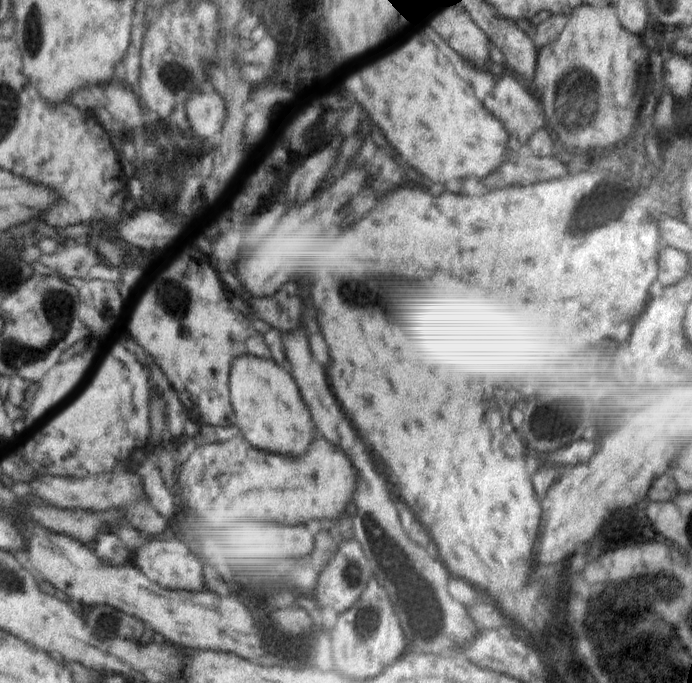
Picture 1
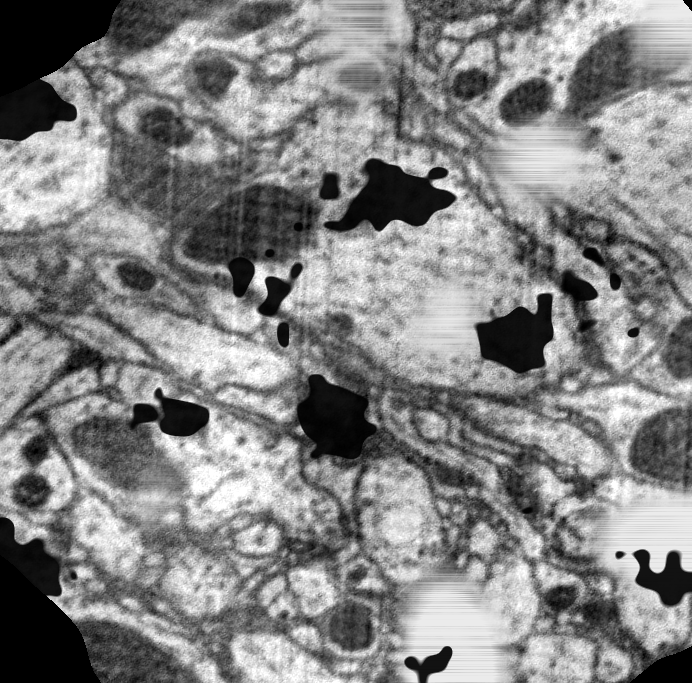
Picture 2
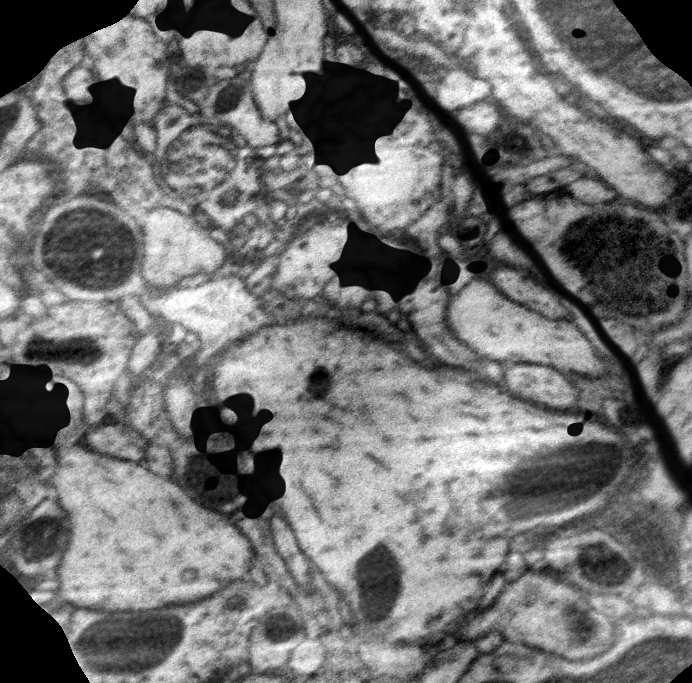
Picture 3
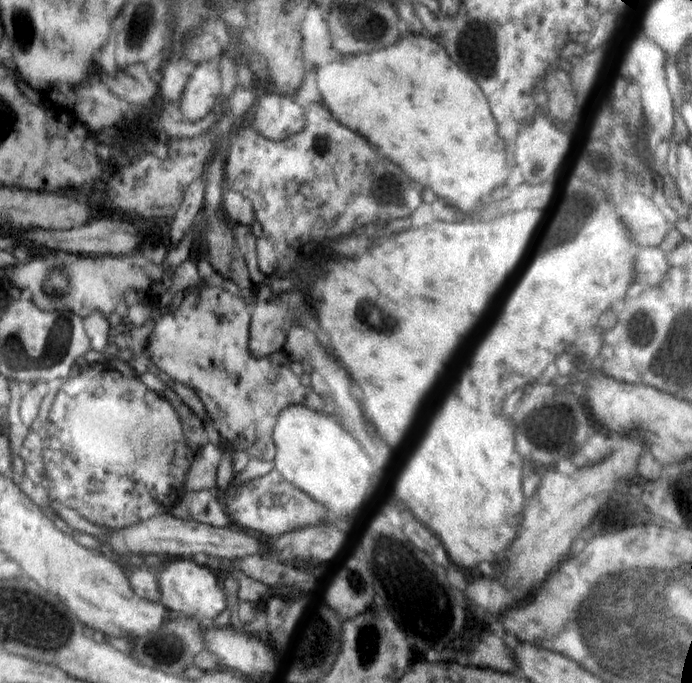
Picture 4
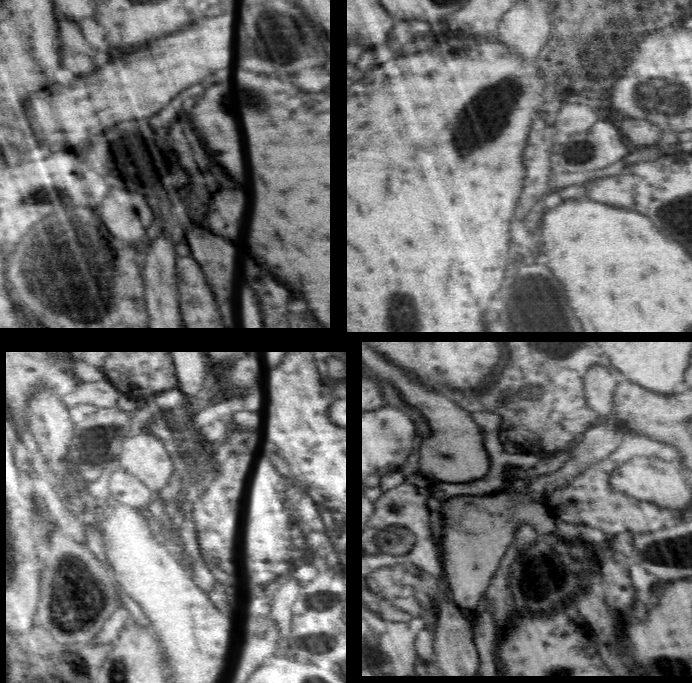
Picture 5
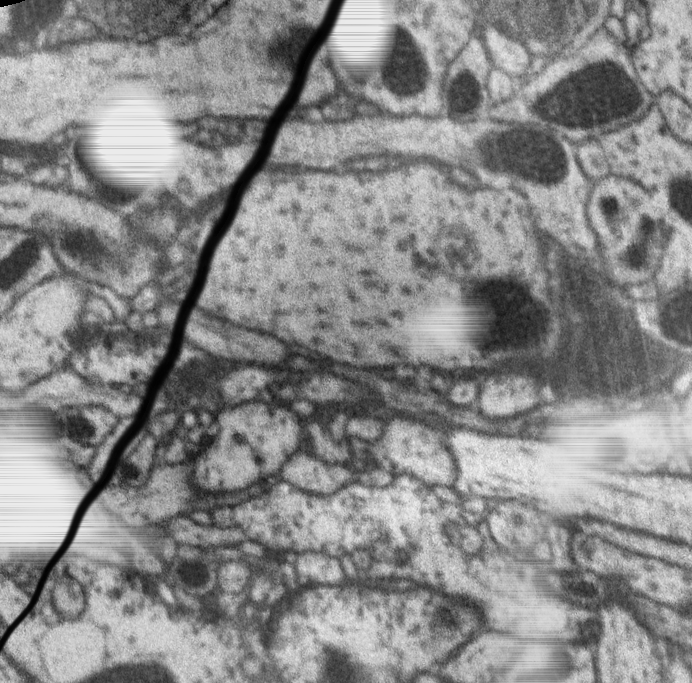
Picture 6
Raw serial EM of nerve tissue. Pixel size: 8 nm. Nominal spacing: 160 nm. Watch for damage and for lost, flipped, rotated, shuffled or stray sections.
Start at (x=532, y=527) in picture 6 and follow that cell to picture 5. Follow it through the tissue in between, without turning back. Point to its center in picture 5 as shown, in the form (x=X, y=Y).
(x=125, y=213)

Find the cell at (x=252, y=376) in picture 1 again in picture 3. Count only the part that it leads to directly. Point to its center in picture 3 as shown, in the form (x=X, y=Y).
(x=478, y=314)

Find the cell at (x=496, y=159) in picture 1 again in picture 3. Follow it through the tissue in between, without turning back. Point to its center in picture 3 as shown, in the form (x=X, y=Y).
(x=137, y=541)

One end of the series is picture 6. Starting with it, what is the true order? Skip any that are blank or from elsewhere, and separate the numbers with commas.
6, 2, 3, 5, 4, 1

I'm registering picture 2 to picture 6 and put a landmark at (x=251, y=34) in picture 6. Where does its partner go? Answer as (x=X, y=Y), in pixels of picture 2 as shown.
(x=687, y=185)

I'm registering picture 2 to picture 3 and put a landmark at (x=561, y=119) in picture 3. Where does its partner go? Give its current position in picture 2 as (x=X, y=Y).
(x=200, y=609)

